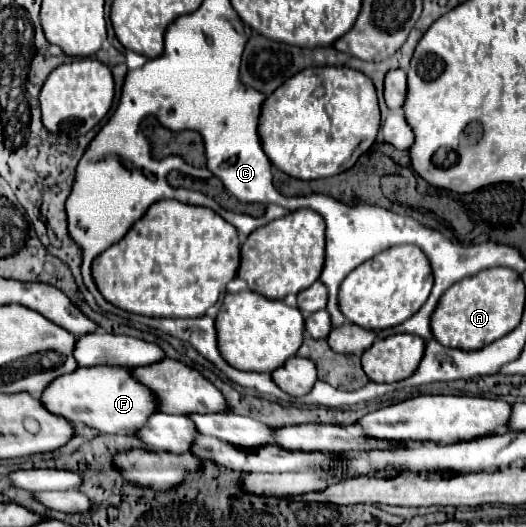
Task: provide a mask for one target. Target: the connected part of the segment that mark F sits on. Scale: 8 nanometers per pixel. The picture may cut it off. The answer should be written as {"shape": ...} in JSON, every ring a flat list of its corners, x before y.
{"shape":[[95,365,77,367,73,373,59,375,43,389,39,399,49,413,59,415,69,423,83,423,105,433,131,433,143,427,147,415,157,411,153,399,149,397,151,395,145,391,145,387,139,385,133,375,129,375,129,369,115,365]]}

